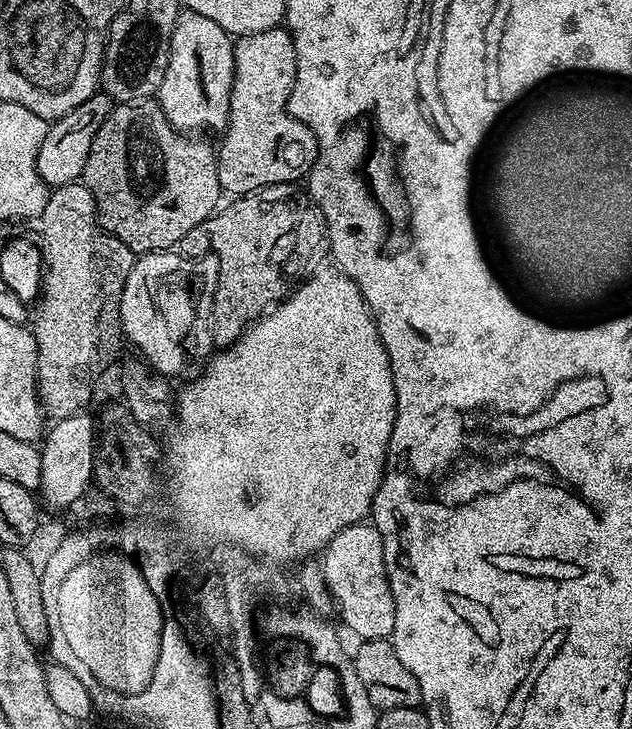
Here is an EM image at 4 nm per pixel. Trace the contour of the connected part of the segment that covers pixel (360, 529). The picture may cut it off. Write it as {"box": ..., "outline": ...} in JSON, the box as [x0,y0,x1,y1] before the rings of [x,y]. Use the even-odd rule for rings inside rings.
{"box":[322,522,394,641],"outline":[[[370,522],[351,524],[343,528],[336,537],[329,542],[328,547],[322,553],[322,567],[324,570],[324,581],[332,595],[332,603],[335,611],[340,612],[344,624],[360,636],[361,641],[386,640],[389,639],[394,630],[394,598],[390,590],[390,582],[384,565],[384,547],[378,530]]]}

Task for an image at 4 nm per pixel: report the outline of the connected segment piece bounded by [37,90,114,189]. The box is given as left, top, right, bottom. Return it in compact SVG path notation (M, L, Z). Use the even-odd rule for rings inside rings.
M98 90L82 106L70 110L55 122L49 123L48 133L42 141L41 150L37 156L37 170L42 182L48 184L50 189L61 188L67 184L75 184L84 175L84 167L90 158L90 146L94 142L94 134L106 122L106 118L114 107L114 101L107 92Z

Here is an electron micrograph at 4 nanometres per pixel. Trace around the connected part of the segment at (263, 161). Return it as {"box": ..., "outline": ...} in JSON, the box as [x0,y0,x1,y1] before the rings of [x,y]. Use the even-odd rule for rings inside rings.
{"box":[216,26,316,197],"outline":[[[281,26],[279,28],[271,28],[270,30],[266,30],[265,32],[259,32],[258,34],[250,34],[249,36],[239,37],[235,41],[234,44],[234,86],[230,92],[230,114],[228,115],[228,127],[223,129],[222,137],[224,136],[224,141],[221,142],[220,148],[218,144],[218,155],[216,158],[216,169],[218,170],[218,182],[220,183],[221,189],[225,193],[232,192],[231,195],[233,197],[244,196],[247,192],[256,192],[259,188],[265,188],[266,186],[274,186],[275,184],[287,184],[291,185],[293,183],[292,180],[300,180],[303,181],[305,177],[307,177],[308,173],[312,171],[312,167],[314,166],[314,162],[316,161],[316,135],[311,132],[308,127],[306,127],[297,116],[292,116],[288,112],[288,99],[290,98],[290,94],[292,93],[292,87],[294,86],[294,82],[296,81],[296,51],[294,50],[294,42],[292,41],[292,36],[288,33],[287,27]]]}

